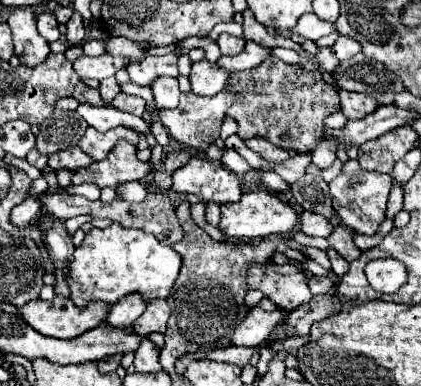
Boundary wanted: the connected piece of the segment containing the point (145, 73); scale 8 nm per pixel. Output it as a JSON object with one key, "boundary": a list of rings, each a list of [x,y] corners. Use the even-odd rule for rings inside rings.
{"boundary":[[[149,56],[139,64],[129,64],[127,72],[131,76],[131,82],[139,86],[151,86],[155,78],[159,76],[179,76],[177,72],[177,56]]]}

